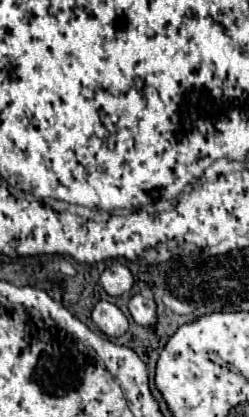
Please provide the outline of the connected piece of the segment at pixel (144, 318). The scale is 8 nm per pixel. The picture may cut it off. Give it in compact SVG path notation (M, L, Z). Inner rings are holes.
M142 294L132 296L132 300L130 300L128 308L130 308L132 318L134 318L140 326L144 326L144 328L154 326L154 324L156 324L156 320L158 320L158 318L156 318L156 302L154 302L154 300L144 298Z

